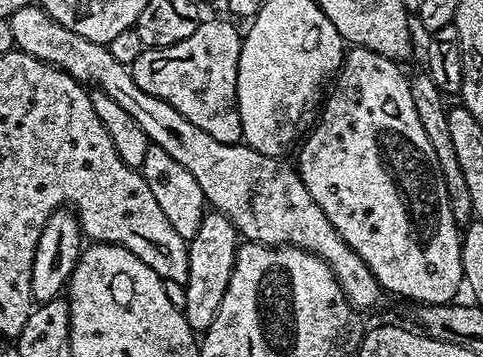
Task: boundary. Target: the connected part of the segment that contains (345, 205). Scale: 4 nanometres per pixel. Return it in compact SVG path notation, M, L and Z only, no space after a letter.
M352 46L346 52L343 66L326 96L321 107L321 118L316 122L313 130L302 140L299 151L297 170L303 179L305 189L321 205L325 217L331 219L331 224L341 233L341 237L365 261L367 268L375 274L375 279L384 292L392 291L403 299L412 299L415 305L442 304L452 302L459 291L459 286L464 286L463 278L463 245L461 242L461 227L455 224L455 215L451 212L451 199L447 183L443 180L443 171L439 167L439 155L427 136L427 127L423 124L421 109L413 105L408 76L399 68L400 64L394 59L386 59L381 53L373 53L364 47Z

